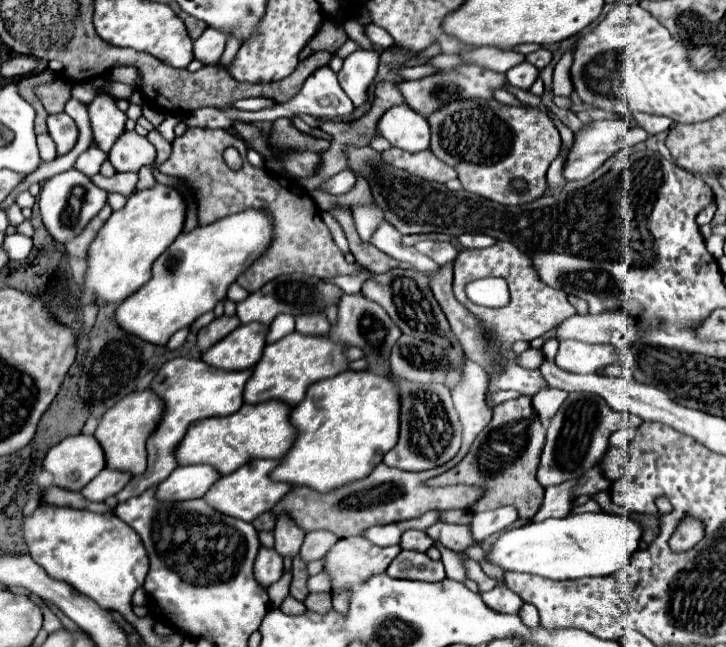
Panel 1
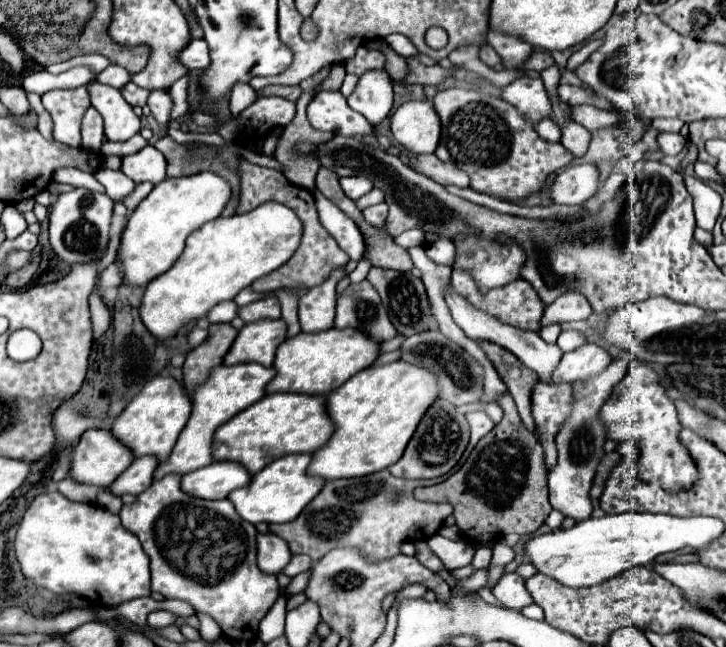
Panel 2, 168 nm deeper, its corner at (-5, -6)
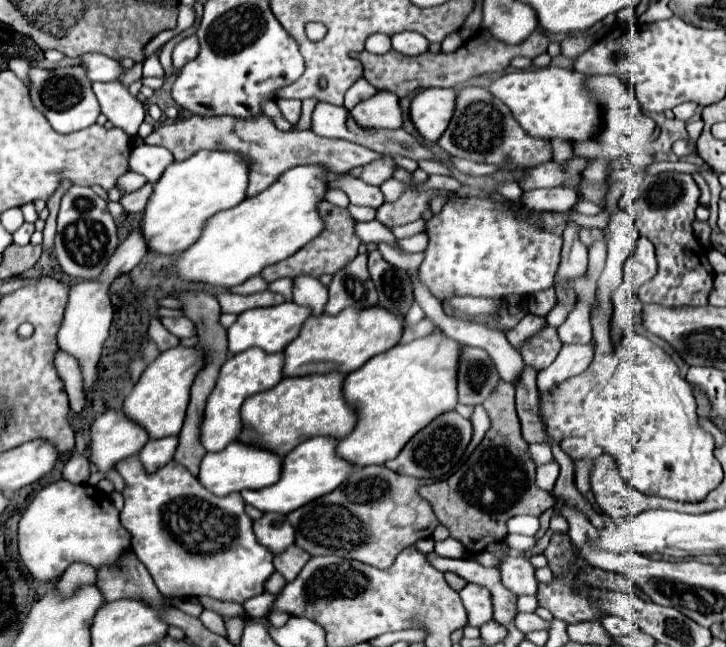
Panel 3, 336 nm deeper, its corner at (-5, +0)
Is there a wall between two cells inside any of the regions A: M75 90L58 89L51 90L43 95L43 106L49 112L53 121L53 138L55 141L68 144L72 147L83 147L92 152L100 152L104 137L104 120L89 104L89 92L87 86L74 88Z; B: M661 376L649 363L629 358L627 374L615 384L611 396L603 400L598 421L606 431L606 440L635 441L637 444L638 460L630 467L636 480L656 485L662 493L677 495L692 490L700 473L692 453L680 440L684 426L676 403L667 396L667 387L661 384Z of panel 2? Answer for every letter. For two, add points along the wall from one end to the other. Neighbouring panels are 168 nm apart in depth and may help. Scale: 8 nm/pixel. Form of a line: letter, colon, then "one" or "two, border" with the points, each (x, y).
A: two, border (90, 107), (84, 112), (81, 119), (80, 134), (82, 146)
B: one

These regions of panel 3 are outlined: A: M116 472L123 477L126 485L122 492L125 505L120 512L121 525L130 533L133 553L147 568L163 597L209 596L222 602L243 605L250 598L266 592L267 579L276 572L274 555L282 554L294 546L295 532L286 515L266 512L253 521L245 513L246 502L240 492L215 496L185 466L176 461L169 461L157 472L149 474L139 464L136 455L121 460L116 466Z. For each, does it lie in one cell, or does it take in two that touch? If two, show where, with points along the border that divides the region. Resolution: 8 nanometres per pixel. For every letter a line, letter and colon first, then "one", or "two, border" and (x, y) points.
A: two, border (254, 521), (252, 529), (256, 541), (273, 555)

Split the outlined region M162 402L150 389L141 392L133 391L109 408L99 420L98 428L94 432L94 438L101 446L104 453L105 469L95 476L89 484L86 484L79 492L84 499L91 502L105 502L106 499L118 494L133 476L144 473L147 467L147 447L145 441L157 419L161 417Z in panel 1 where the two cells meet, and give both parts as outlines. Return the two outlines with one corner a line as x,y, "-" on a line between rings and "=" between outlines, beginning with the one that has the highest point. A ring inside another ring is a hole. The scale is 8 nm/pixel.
150,389
141,392
133,391
109,408
99,420
98,428
94,432
94,438
101,446
104,453
105,469
109,471
120,471
122,474
139,476
147,467
147,447
145,441
157,419
161,417
162,402
157,399
156,394
=
103,469
79,492
84,499
91,500
91,502
105,502
106,499
118,494
132,477
132,475
122,474
120,471

